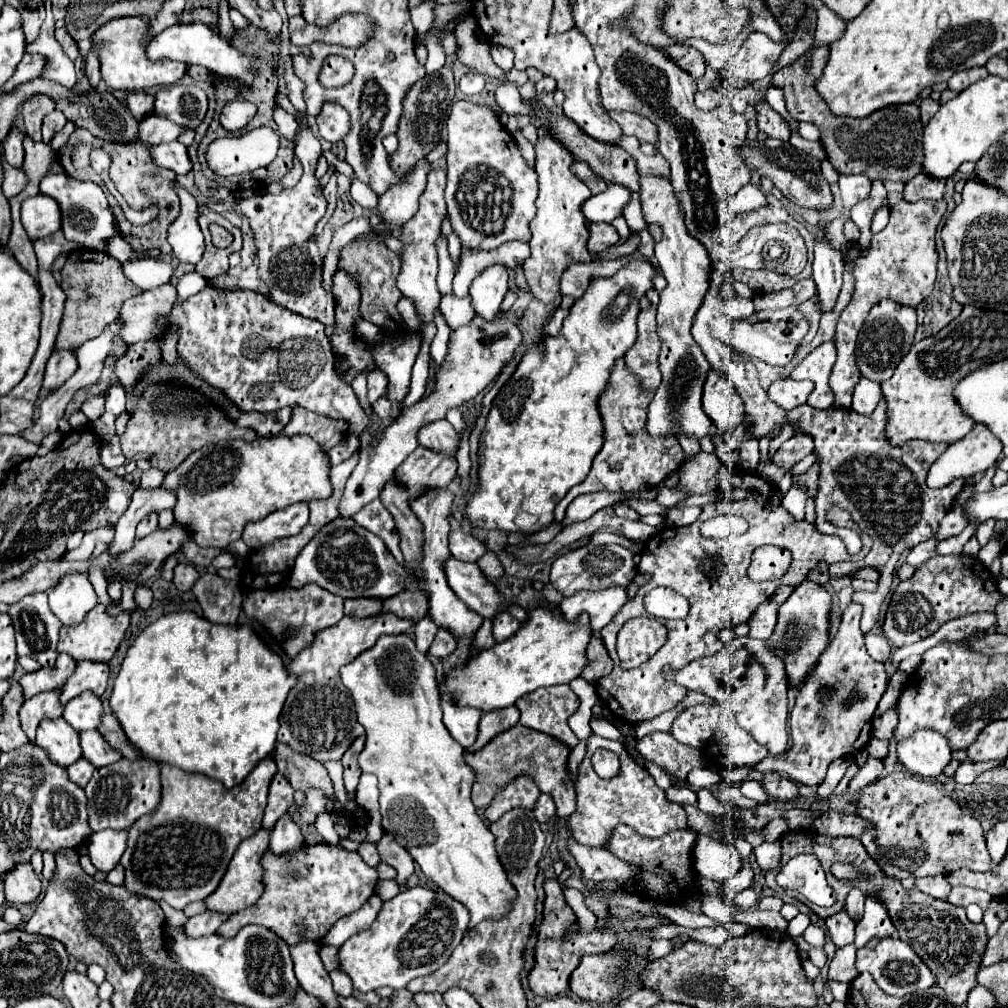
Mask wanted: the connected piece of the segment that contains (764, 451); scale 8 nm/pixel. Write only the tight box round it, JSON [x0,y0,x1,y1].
[759,428,781,461]

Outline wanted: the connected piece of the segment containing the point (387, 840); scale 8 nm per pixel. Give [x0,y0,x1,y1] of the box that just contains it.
[377,833,415,887]

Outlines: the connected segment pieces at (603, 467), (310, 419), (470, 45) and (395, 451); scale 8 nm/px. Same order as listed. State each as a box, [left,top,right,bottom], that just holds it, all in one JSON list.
[[553,359,683,521],[283,407,347,451],[455,15,507,81],[337,313,521,517]]

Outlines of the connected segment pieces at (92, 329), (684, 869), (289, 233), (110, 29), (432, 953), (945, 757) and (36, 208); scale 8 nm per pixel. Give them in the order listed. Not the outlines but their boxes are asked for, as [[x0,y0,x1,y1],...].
[[55,249,141,351],[603,825,699,905],[233,125,335,333],[93,17,187,91],[339,887,469,993],[897,729,951,779],[21,193,59,241]]

